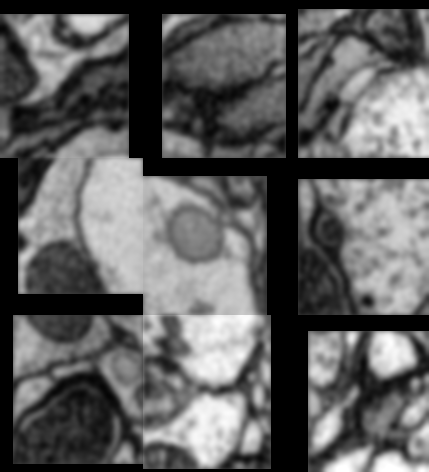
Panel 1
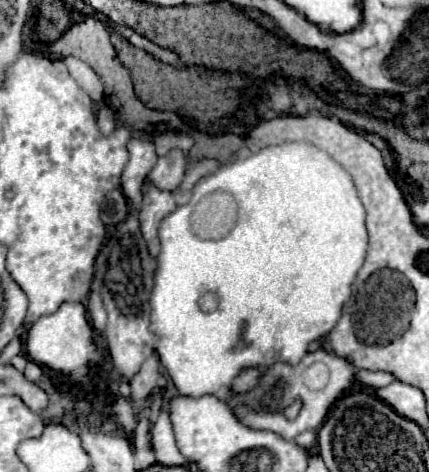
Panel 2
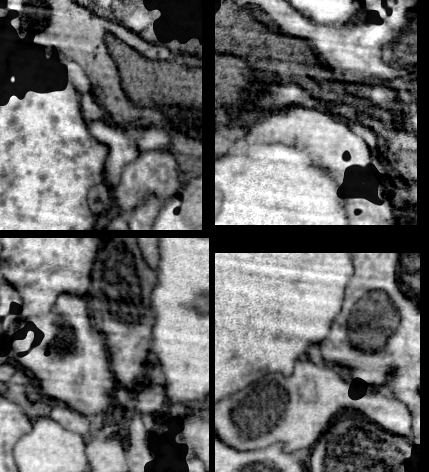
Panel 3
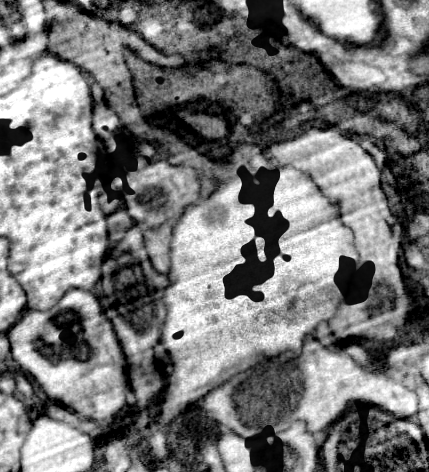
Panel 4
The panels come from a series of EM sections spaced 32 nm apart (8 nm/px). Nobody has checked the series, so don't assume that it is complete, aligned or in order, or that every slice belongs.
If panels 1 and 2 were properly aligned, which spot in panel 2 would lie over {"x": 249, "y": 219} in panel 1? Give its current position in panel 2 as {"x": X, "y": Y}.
{"x": 159, "y": 201}

